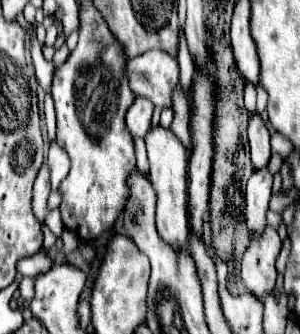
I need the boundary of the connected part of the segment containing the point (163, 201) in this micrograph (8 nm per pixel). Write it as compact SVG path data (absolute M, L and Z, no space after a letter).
M153 126L147 136L147 154L149 154L149 180L157 192L157 230L165 242L175 248L185 248L189 244L189 222L187 222L187 148L177 140L177 136L163 128Z

